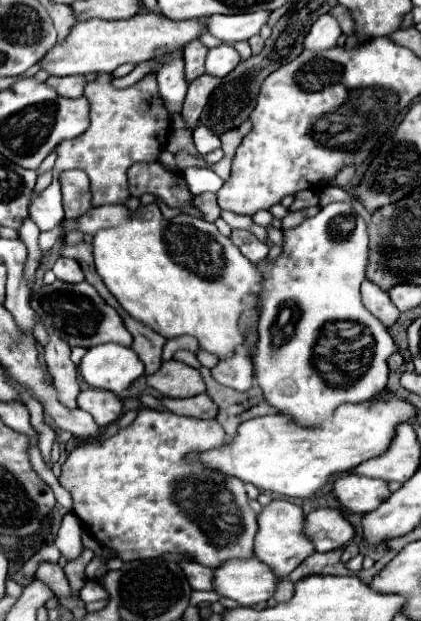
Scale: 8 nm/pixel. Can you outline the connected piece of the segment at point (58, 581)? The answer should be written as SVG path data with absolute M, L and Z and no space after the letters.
M42 561L38 565L38 571L36 571L36 577L44 583L48 583L48 587L52 587L56 591L58 597L70 597L70 585L68 585L68 579L64 577L64 571L60 569L58 563L48 563L48 561Z

